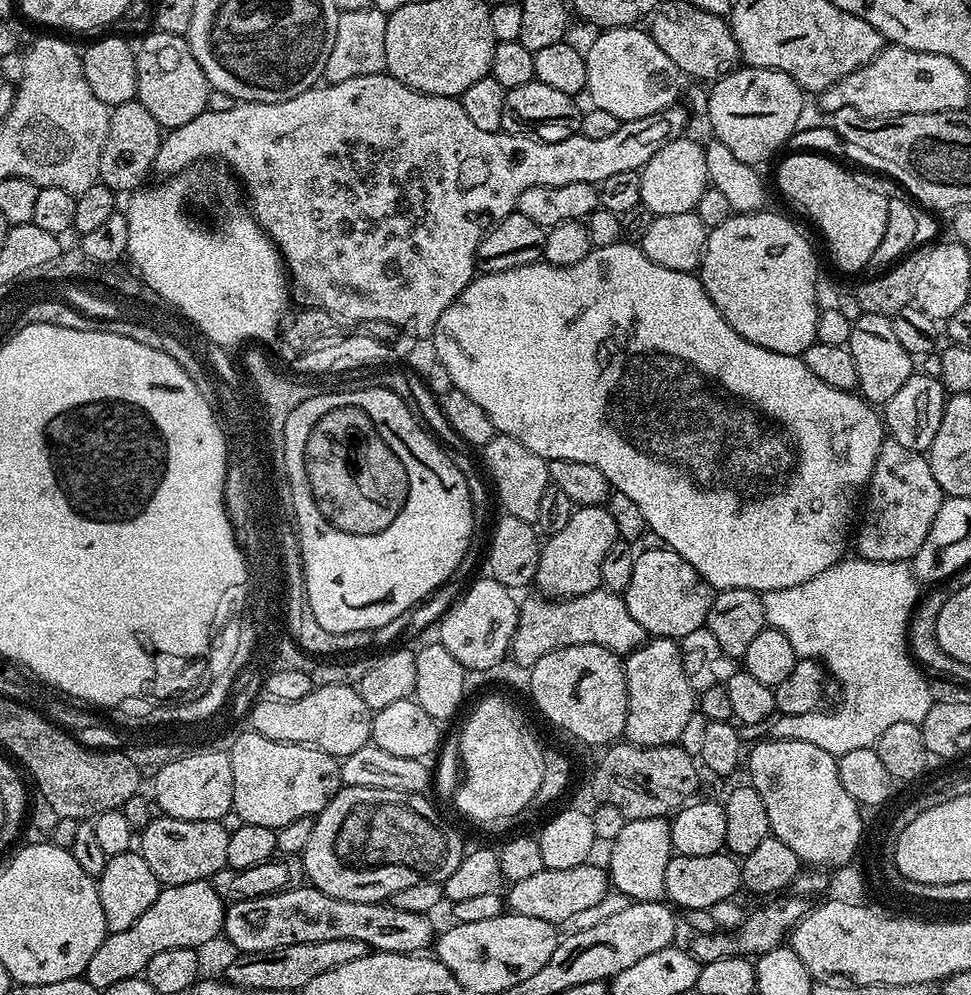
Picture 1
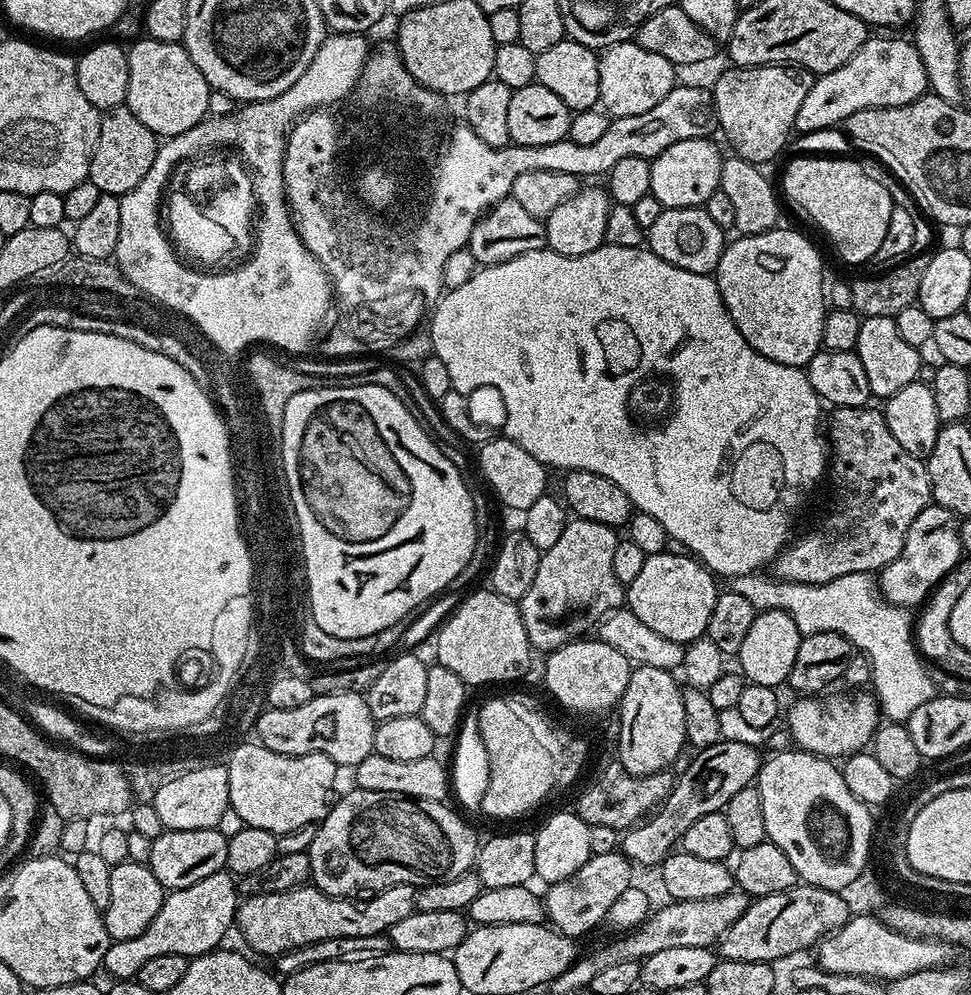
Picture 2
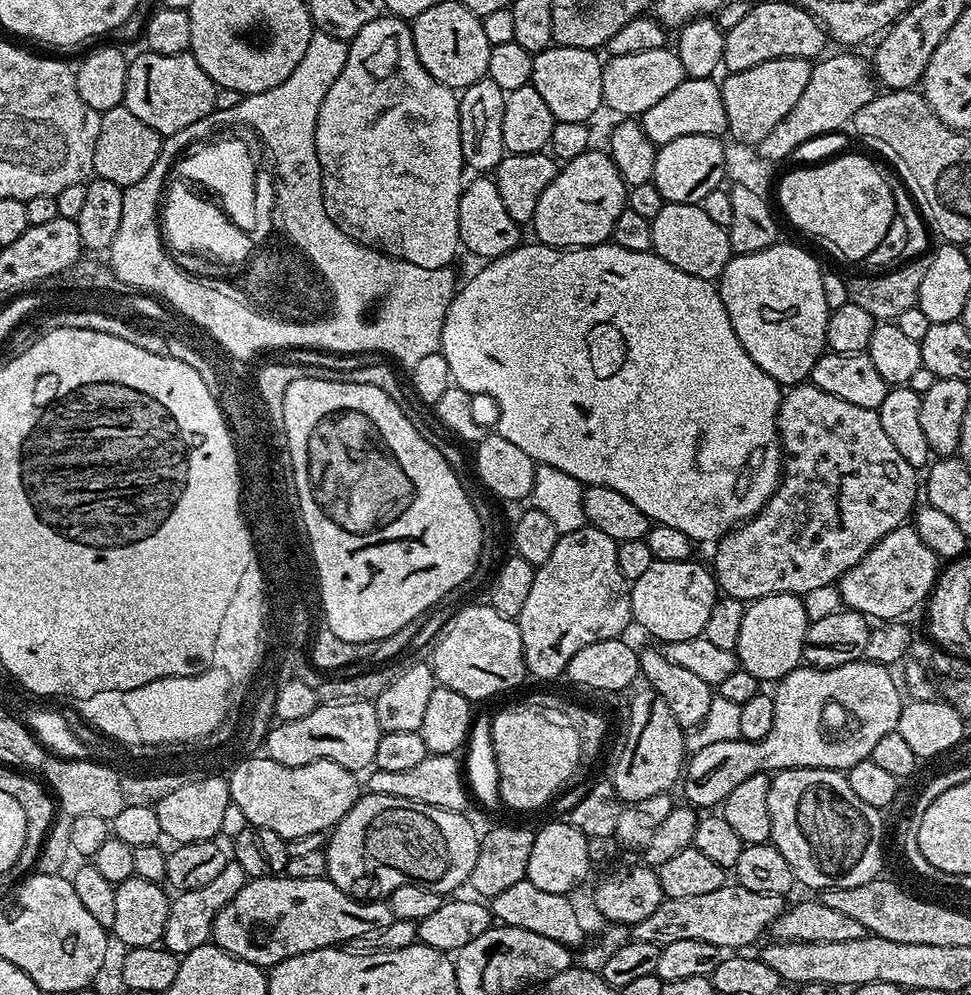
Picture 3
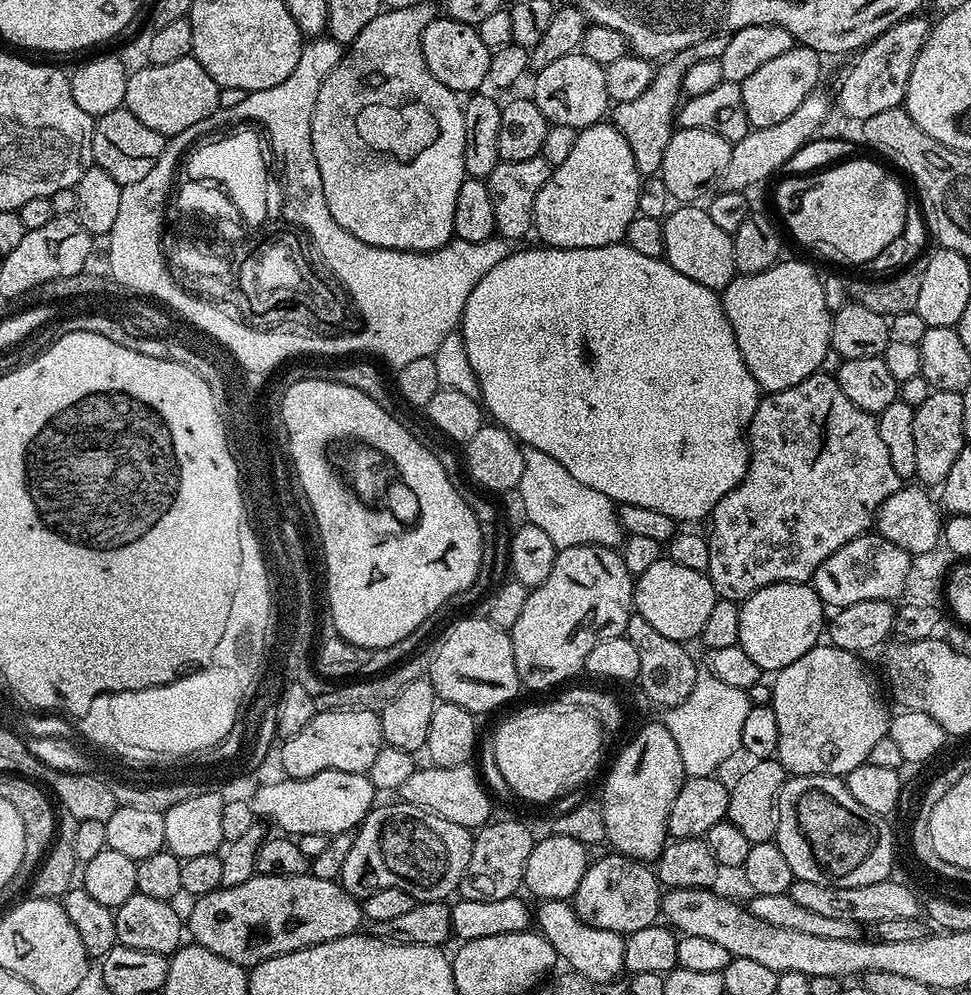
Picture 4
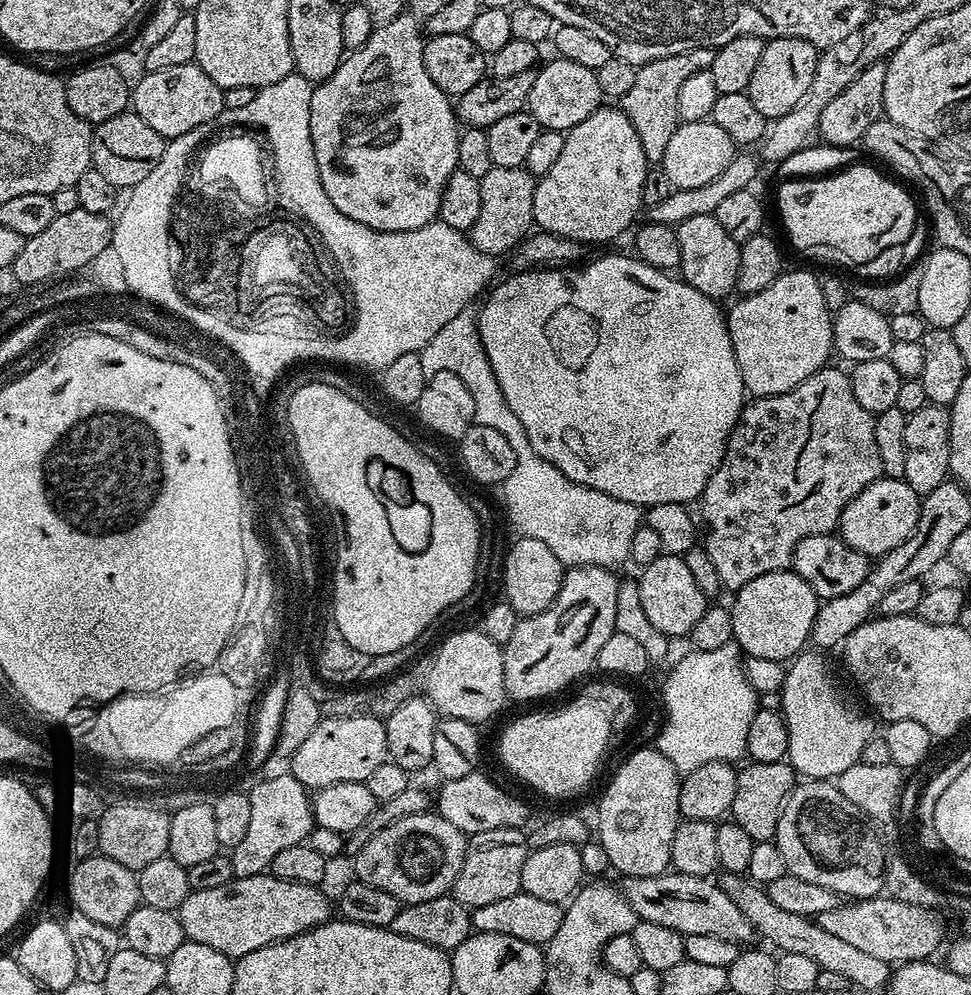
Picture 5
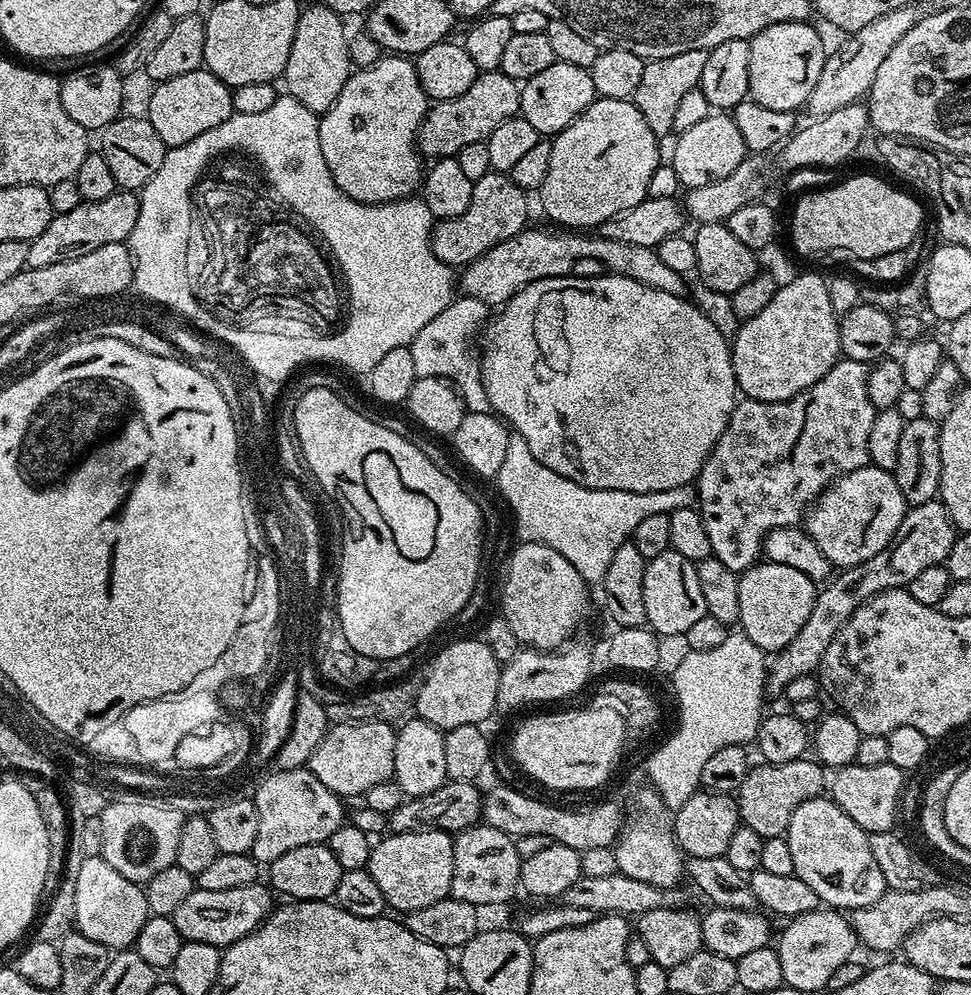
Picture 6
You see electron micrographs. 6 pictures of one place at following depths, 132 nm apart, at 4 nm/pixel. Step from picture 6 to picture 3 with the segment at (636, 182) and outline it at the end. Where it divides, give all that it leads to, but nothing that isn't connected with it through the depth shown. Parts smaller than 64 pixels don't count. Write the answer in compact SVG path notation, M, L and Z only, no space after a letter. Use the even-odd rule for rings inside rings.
M589 150L578 154L578 158L567 161L557 171L556 177L542 190L542 198L538 198L538 206L530 221L530 228L536 231L535 239L547 248L589 248L595 244L605 243L614 230L614 222L618 222L618 214L622 214L628 203L628 185L624 183L622 174L618 174L618 166L614 166L607 151Z

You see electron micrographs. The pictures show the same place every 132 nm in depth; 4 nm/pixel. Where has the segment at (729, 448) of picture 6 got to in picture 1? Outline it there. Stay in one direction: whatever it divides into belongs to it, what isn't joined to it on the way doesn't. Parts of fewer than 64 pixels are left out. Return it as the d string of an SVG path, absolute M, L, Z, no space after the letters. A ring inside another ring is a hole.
M885 439L862 504L864 521L860 524L860 533L854 536L854 548L860 551L857 552L859 559L874 562L911 561L930 533L931 523L944 499L938 482L934 482L934 470L930 470L927 455L906 450L906 446L898 446L898 442Z

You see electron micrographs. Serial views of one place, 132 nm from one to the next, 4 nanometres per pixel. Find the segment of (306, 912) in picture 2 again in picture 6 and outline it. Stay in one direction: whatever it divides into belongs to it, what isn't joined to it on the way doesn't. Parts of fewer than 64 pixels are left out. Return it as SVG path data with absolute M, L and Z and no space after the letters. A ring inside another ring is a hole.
M257 882L250 886L238 886L234 890L202 890L196 888L174 910L172 921L178 926L178 934L186 942L206 942L218 949L246 938L253 932L274 907L274 892L267 883Z

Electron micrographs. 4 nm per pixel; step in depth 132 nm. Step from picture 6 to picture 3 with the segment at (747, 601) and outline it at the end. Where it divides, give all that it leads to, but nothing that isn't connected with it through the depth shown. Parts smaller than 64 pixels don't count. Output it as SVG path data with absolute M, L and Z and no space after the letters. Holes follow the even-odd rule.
M789 592L770 594L751 601L745 607L742 630L735 653L739 667L745 668L761 682L779 682L790 670L801 667L809 619L803 599Z

